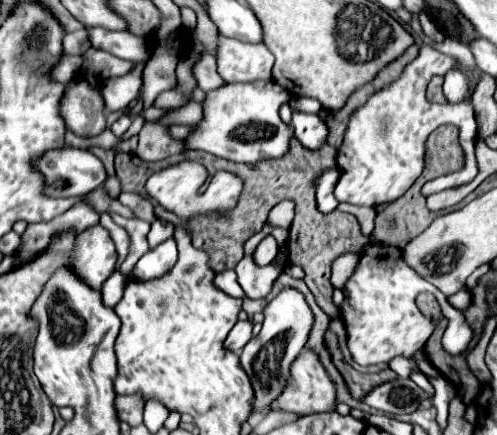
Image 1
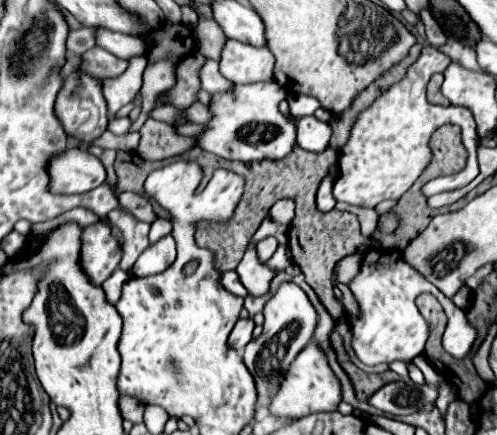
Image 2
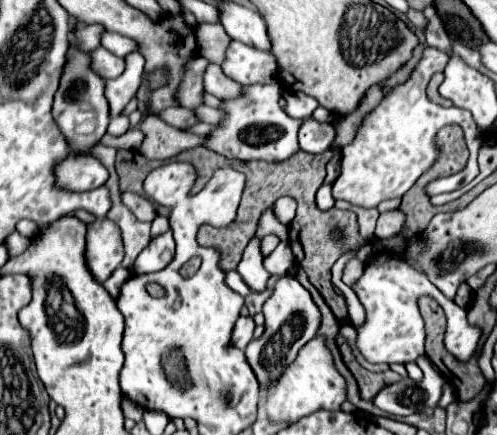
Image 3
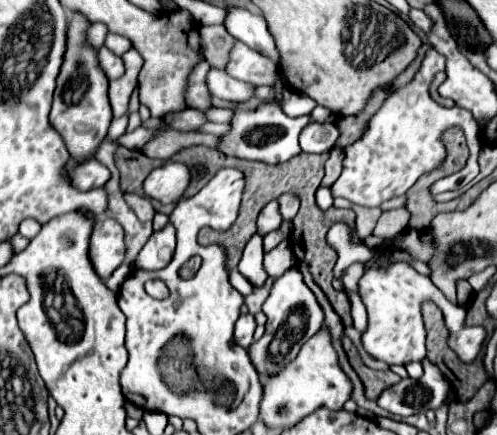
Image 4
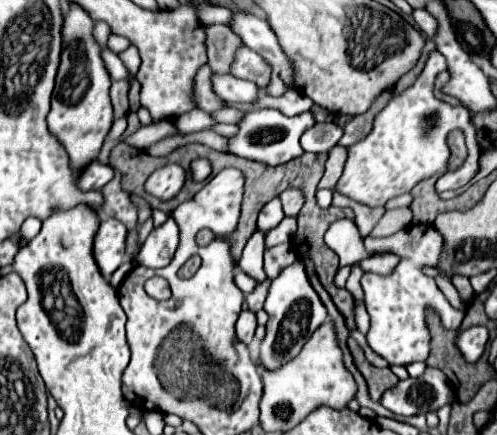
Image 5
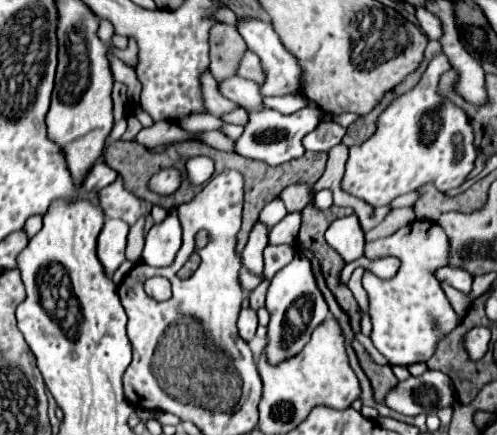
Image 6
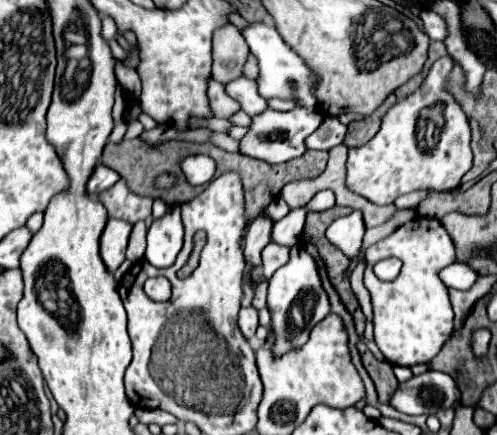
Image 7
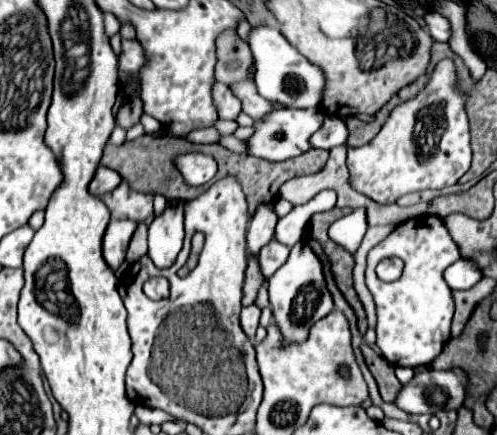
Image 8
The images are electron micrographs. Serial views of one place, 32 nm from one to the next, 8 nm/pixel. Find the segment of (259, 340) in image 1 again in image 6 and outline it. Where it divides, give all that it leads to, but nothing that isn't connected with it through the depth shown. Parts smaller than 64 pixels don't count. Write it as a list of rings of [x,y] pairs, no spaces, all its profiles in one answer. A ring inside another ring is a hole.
[[[296,252],[294,260],[272,278],[266,296],[266,310],[270,314],[268,340],[264,346],[268,364],[280,364],[280,360],[288,360],[288,356],[300,352],[304,344],[310,340],[314,328],[328,318],[328,306],[314,284],[310,260],[304,254]]]

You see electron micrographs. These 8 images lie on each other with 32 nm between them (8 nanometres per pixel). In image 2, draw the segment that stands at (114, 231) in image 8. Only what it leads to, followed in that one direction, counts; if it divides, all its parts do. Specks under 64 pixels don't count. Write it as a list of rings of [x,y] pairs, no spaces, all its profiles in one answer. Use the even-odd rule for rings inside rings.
[[[96,222],[84,228],[80,246],[80,266],[92,284],[100,286],[120,264],[122,252],[114,240],[110,228],[102,222]]]

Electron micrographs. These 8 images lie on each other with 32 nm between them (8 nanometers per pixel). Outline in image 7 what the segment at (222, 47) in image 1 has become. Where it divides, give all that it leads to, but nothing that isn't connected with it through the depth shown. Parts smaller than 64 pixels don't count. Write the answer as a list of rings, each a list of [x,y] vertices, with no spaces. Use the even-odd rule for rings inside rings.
[[[252,54],[248,56],[248,60],[242,66],[242,76],[252,78],[252,80],[258,80],[258,64],[256,64],[256,58]]]

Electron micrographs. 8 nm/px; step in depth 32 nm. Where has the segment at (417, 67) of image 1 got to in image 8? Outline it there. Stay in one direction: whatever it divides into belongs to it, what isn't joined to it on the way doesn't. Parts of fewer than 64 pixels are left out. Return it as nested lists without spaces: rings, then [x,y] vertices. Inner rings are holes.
[[[444,58],[434,66],[424,90],[398,104],[390,112],[382,130],[366,146],[348,148],[350,186],[378,204],[392,204],[408,192],[454,186],[468,172],[470,160],[470,126],[464,110],[464,98],[454,90],[454,62]],[[428,106],[440,106],[444,112],[444,130],[432,146],[426,142],[422,144],[422,140],[418,142],[414,136],[418,114]]]

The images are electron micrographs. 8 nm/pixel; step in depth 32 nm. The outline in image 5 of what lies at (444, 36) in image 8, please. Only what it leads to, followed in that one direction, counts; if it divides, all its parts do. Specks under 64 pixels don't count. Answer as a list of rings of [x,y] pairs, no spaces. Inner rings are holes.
[[[424,8],[412,10],[412,18],[414,18],[416,26],[418,26],[422,32],[426,32],[428,38],[432,38],[432,36],[436,34],[436,20],[434,20]]]

